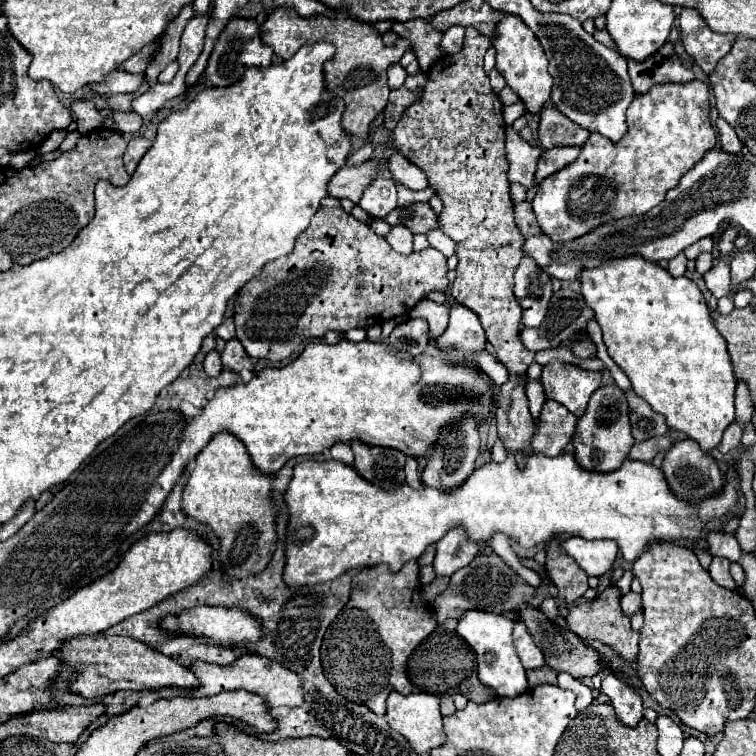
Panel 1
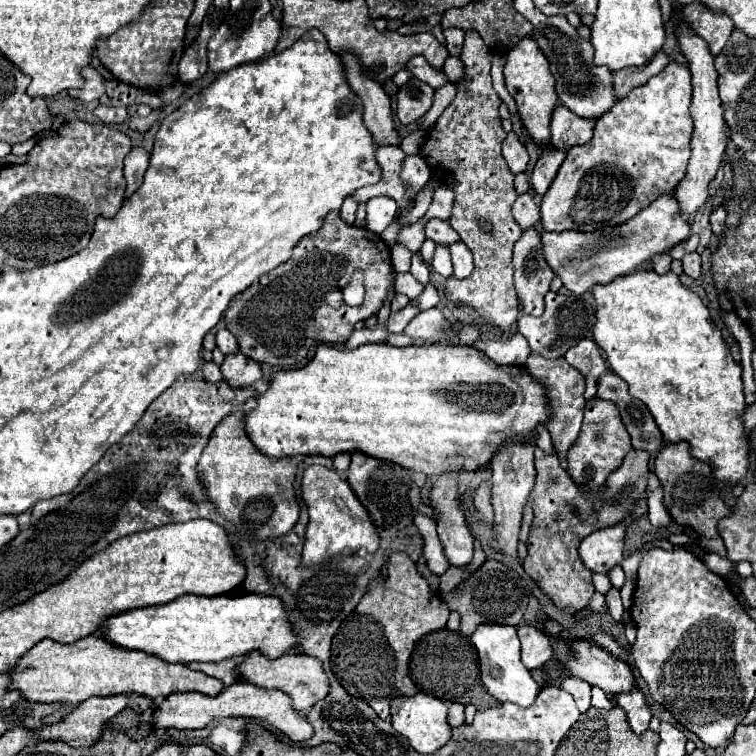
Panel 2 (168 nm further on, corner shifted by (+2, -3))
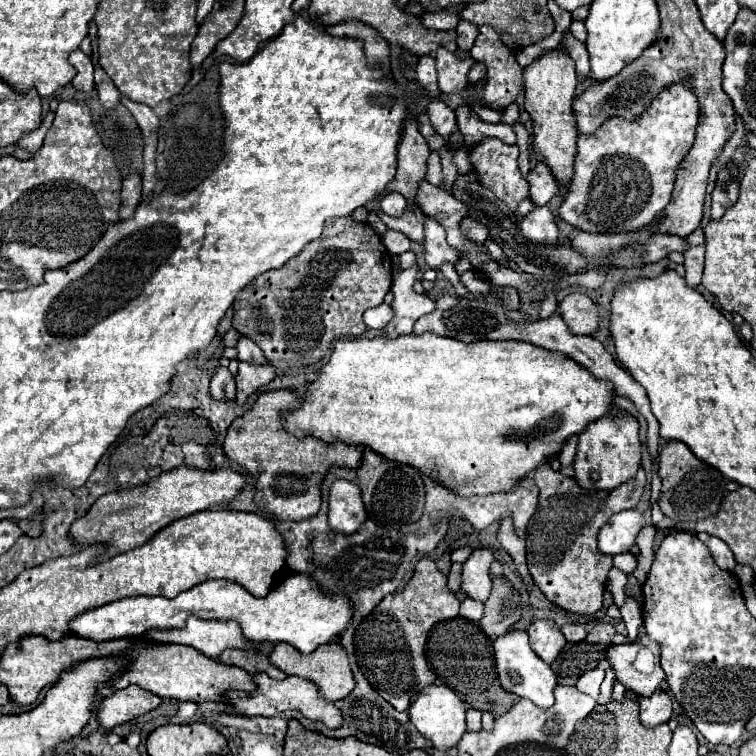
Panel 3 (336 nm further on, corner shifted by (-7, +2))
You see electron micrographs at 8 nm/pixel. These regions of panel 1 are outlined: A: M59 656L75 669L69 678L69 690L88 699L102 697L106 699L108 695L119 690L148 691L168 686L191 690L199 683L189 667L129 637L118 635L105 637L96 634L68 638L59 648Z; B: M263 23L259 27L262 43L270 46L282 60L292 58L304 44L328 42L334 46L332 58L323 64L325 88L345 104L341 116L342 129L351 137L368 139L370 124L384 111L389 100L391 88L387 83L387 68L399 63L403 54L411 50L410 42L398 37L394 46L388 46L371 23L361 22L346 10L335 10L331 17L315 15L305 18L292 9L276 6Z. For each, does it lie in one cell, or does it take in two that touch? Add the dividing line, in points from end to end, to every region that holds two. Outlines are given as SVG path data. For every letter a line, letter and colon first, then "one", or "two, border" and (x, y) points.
A: one
B: one

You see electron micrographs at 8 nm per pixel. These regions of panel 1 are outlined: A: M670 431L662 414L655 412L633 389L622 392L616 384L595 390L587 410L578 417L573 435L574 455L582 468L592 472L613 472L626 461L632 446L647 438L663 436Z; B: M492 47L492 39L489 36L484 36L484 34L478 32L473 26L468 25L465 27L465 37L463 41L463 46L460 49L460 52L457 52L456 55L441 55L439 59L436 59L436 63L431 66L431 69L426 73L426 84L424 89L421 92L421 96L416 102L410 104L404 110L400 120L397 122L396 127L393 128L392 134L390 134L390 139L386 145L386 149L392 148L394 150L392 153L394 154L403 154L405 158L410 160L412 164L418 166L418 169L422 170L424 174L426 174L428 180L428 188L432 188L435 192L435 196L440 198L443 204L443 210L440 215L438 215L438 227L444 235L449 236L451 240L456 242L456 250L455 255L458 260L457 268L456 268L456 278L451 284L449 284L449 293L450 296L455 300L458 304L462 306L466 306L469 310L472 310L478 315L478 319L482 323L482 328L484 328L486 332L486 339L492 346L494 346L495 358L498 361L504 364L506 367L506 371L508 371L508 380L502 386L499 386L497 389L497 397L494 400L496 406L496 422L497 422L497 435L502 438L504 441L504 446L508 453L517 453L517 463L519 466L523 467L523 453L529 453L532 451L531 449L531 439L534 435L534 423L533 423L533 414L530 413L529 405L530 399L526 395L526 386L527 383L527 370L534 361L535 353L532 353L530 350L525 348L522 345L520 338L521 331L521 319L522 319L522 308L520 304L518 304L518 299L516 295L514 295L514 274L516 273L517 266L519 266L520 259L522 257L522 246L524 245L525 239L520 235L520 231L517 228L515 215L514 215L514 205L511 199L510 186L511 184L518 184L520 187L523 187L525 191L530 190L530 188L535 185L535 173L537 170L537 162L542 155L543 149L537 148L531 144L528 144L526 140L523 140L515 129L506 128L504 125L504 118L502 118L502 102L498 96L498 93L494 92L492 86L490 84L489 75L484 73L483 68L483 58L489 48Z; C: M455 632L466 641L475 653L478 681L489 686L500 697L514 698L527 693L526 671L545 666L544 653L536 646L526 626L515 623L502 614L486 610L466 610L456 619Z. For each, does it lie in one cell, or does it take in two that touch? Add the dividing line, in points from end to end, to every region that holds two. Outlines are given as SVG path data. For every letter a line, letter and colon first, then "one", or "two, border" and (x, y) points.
A: two, border (625, 392), (630, 430), (635, 442)
B: two, border (508, 128), (504, 132), (504, 149), (508, 164), (506, 177), (511, 183)
C: two, border (514, 623), (511, 631), (512, 644), (521, 665), (526, 670)

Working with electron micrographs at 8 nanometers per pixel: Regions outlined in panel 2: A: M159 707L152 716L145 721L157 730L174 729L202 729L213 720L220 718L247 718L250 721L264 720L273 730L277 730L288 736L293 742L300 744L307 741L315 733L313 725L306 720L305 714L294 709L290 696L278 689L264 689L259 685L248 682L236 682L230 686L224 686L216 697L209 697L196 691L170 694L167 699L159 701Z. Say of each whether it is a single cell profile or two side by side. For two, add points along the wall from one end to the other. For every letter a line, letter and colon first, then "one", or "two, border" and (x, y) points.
A: one

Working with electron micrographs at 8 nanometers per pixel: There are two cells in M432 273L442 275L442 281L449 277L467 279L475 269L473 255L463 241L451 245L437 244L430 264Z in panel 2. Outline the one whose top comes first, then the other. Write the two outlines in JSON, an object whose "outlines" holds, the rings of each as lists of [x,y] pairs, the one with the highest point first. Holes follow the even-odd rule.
{"outlines":[[[[463,241],[448,245],[453,263],[453,277],[455,279],[467,279],[475,269],[473,255]]],[[[435,245],[435,251],[433,252],[431,262],[428,266],[434,275],[436,275],[436,273],[442,275],[442,281],[445,281],[449,277],[453,277],[453,263],[448,245]]]]}

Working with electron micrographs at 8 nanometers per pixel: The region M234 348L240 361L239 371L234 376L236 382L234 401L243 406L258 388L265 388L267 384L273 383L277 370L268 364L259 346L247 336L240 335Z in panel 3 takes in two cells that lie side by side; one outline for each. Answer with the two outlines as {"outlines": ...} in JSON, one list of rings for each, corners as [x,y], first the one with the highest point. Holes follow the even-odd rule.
{"outlines":[[[[240,335],[234,348],[237,351],[239,361],[268,363],[267,358],[265,358],[259,346],[253,340],[247,338],[247,336]]],[[[240,361],[238,372],[234,376],[236,382],[236,398],[240,406],[246,404],[247,399],[255,393],[255,391],[267,384],[273,383],[277,370],[268,363],[253,363]]]]}

